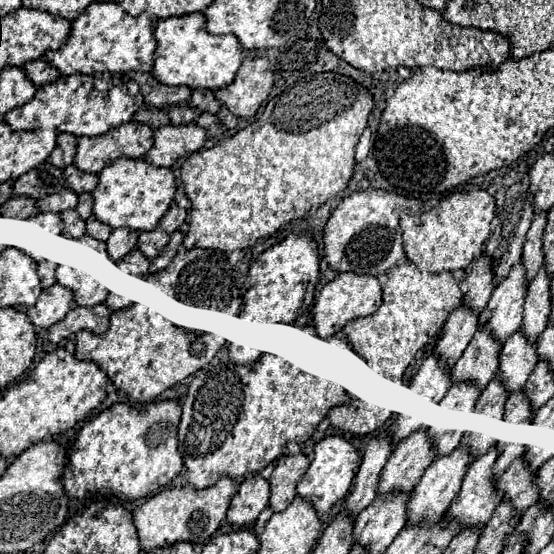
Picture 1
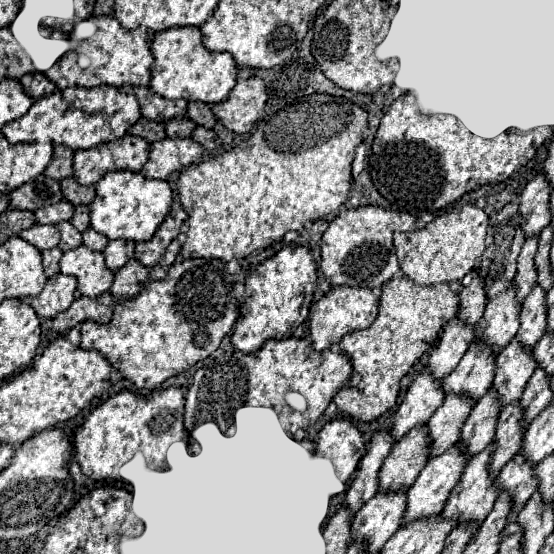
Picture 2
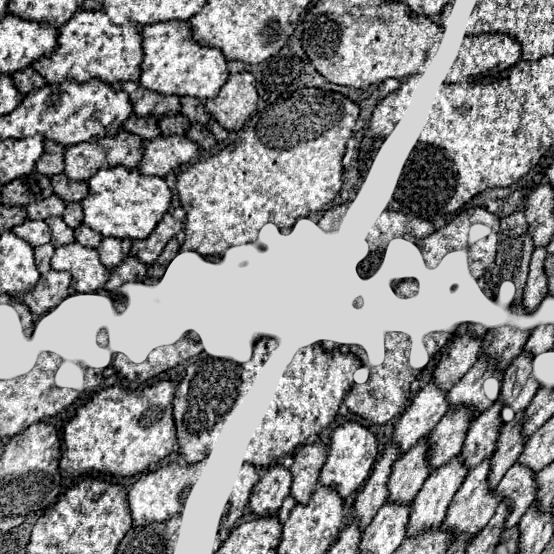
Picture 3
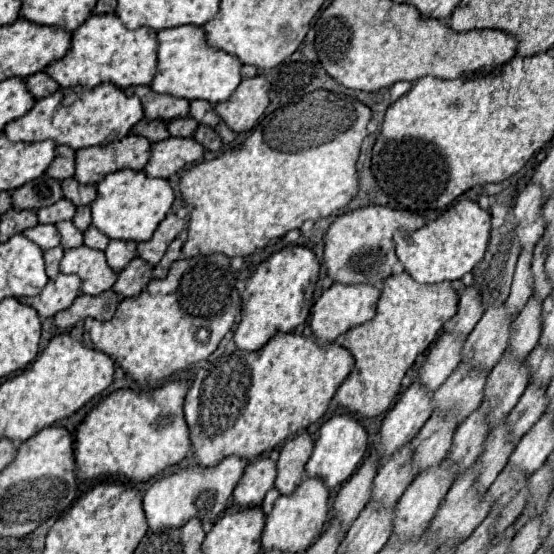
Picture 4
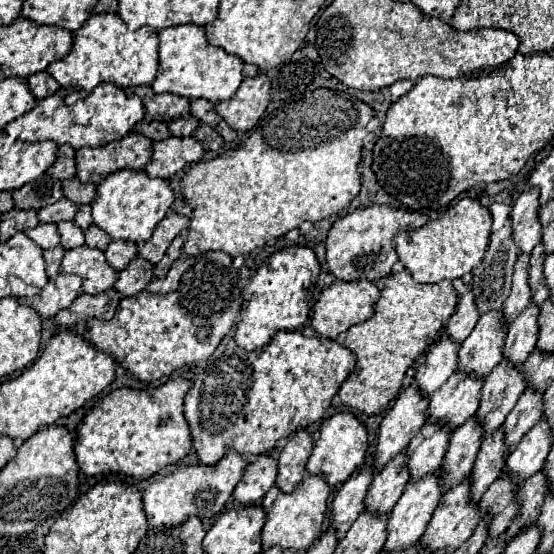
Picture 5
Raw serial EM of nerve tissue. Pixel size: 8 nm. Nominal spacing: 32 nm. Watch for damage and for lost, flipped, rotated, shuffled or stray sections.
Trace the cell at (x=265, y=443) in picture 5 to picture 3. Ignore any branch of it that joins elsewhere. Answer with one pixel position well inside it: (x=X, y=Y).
(x=228, y=400)

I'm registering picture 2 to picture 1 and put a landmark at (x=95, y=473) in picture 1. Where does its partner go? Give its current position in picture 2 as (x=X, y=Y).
(x=99, y=461)

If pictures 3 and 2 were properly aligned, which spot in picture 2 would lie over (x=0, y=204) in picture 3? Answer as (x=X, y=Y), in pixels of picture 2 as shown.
(x=10, y=208)

